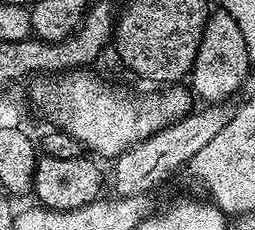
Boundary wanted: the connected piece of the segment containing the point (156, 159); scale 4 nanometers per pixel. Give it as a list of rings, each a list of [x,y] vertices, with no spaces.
[[[208,103],[196,108],[182,118],[181,121],[174,122],[173,125],[166,126],[165,129],[150,135],[143,142],[131,146],[122,154],[116,156],[113,167],[114,191],[122,197],[138,197],[148,194],[148,190],[153,188],[159,181],[168,177],[169,172],[188,164],[199,150],[204,148],[212,138],[225,129],[229,118],[228,112],[222,111],[219,103]]]

